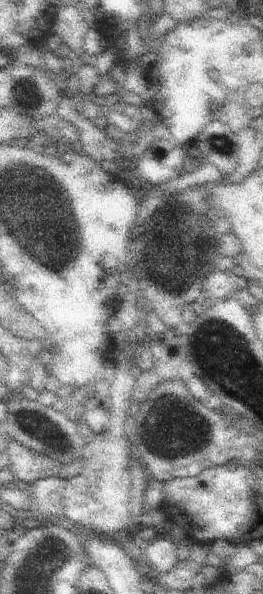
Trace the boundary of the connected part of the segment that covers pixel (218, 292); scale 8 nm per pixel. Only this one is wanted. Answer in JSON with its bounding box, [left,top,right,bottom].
[201,268,247,302]

